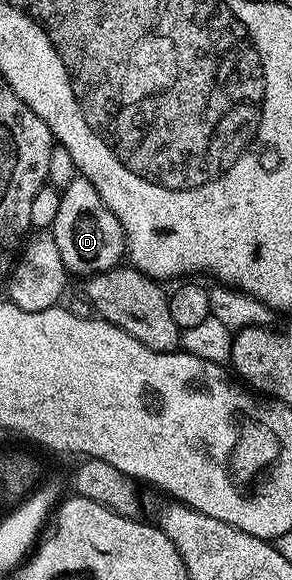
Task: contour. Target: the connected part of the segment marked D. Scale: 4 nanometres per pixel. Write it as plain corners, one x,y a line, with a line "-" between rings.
75,177
68,186
61,188
60,209
52,228
56,246
67,272
71,276
89,277
110,271
123,262
126,250
126,236
117,217
104,205
96,185
92,181

